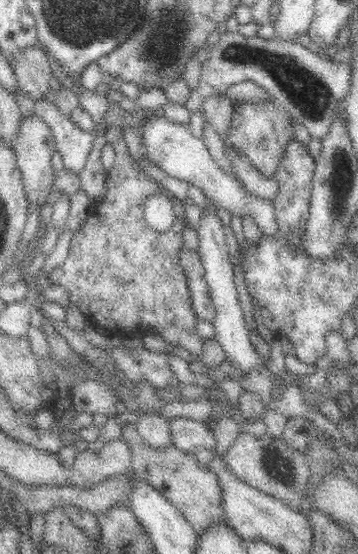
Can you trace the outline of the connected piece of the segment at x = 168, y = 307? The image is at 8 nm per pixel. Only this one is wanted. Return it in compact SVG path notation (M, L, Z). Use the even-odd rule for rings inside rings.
M110 128L105 131L105 136L115 152L112 172L106 178L106 192L100 200L90 202L88 216L81 227L72 232L65 261L49 272L49 282L66 290L69 302L79 308L87 323L105 326L111 335L118 336L120 332L142 330L144 326L144 330L152 328L154 331L160 331L166 337L166 342L182 346L190 354L199 356L202 354L205 339L196 331L197 317L191 307L184 273L176 260L177 248L183 244L182 229L184 223L188 223L182 201L167 192L163 185L144 175L136 158L130 154L120 130ZM158 193L165 194L174 209L172 224L164 232L151 229L143 213L148 197Z

